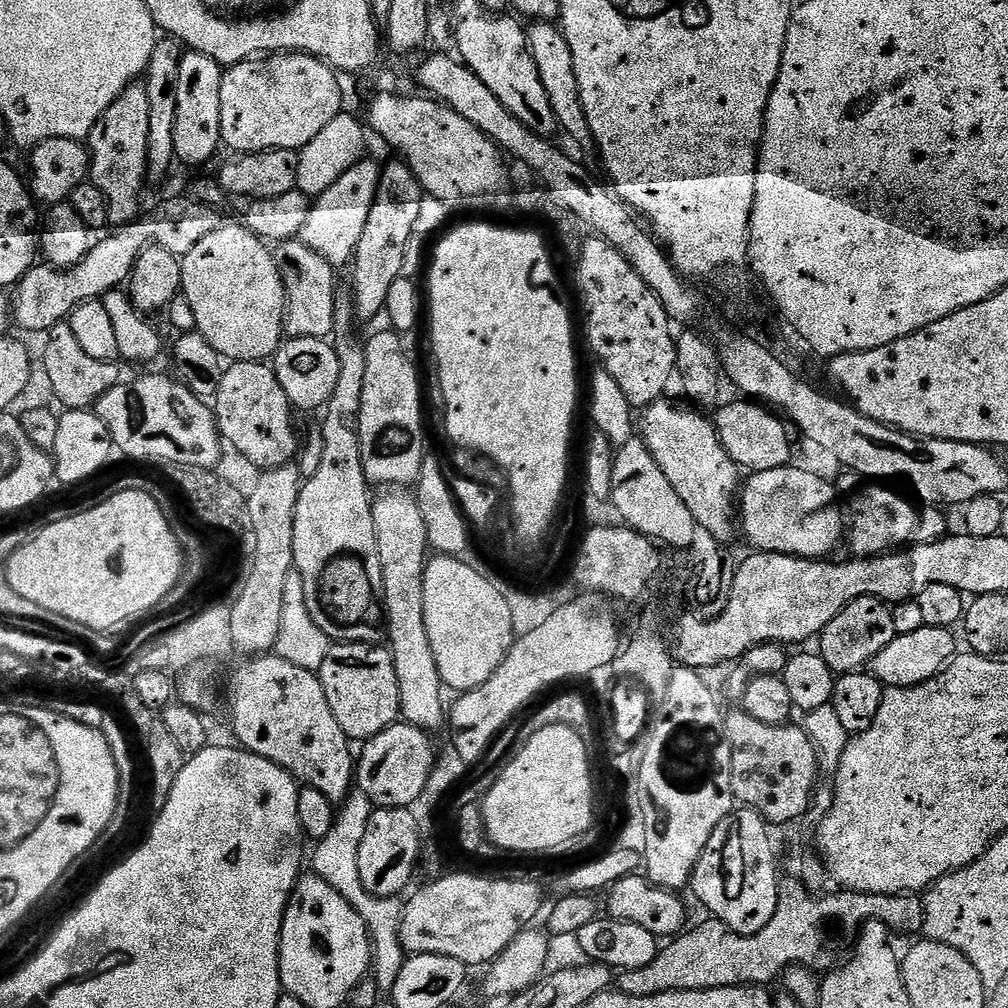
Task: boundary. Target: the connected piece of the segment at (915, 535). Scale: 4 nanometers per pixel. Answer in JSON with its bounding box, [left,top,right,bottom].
[846,482,949,557]

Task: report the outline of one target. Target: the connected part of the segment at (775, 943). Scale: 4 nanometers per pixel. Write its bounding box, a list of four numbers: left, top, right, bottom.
[615,878,924,998]

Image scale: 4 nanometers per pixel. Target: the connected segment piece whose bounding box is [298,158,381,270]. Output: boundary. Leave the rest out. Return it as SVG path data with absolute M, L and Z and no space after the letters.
M365 158L354 165L330 190L315 197L310 214L302 226L298 239L301 240L314 254L322 254L326 262L340 270L342 266L351 265L356 254L358 240L362 238L362 230L366 230L366 218L370 218L370 206L376 197L380 181L381 165L375 164L371 158Z

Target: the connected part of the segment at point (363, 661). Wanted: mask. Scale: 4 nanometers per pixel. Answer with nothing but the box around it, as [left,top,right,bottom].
[318,643,401,741]

